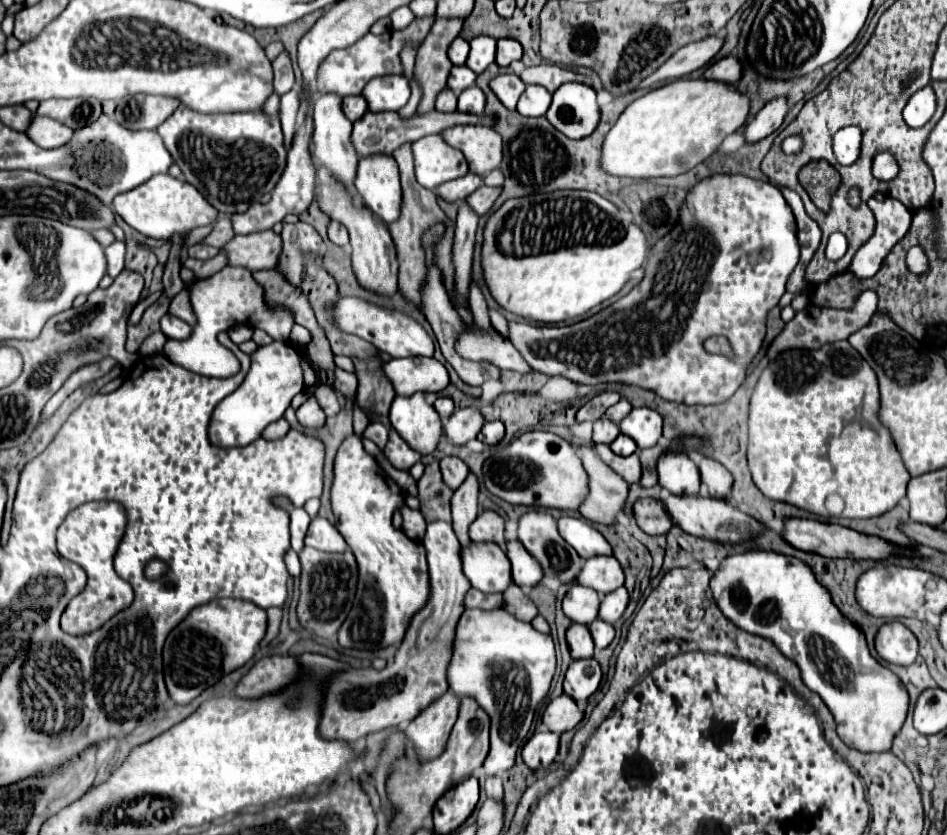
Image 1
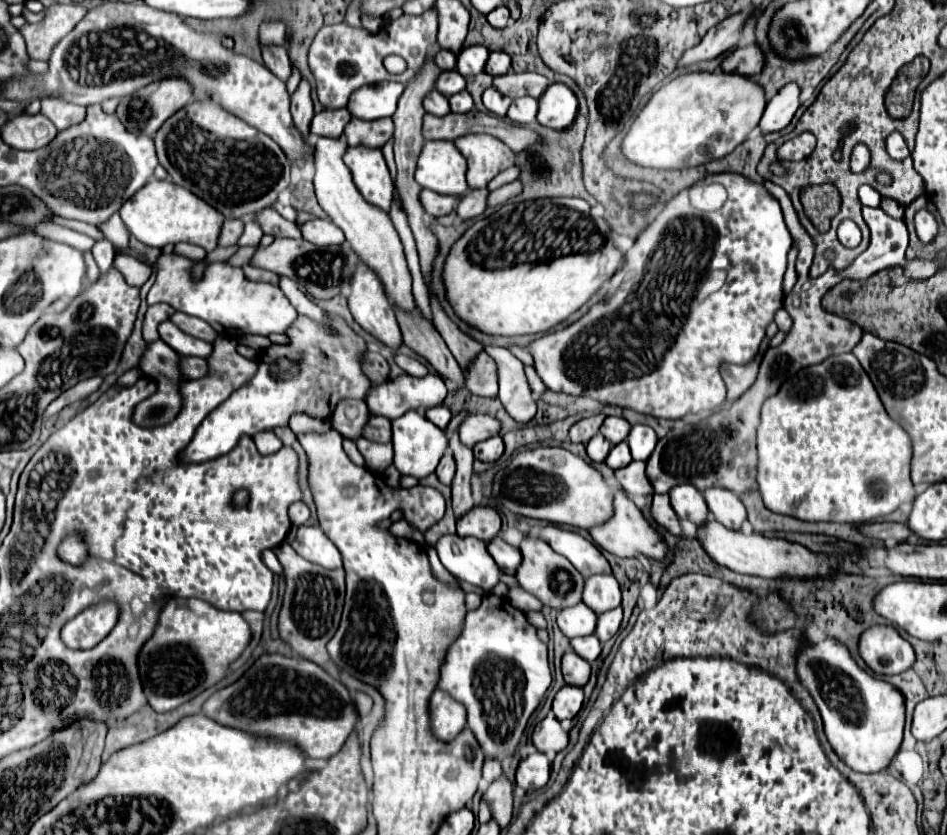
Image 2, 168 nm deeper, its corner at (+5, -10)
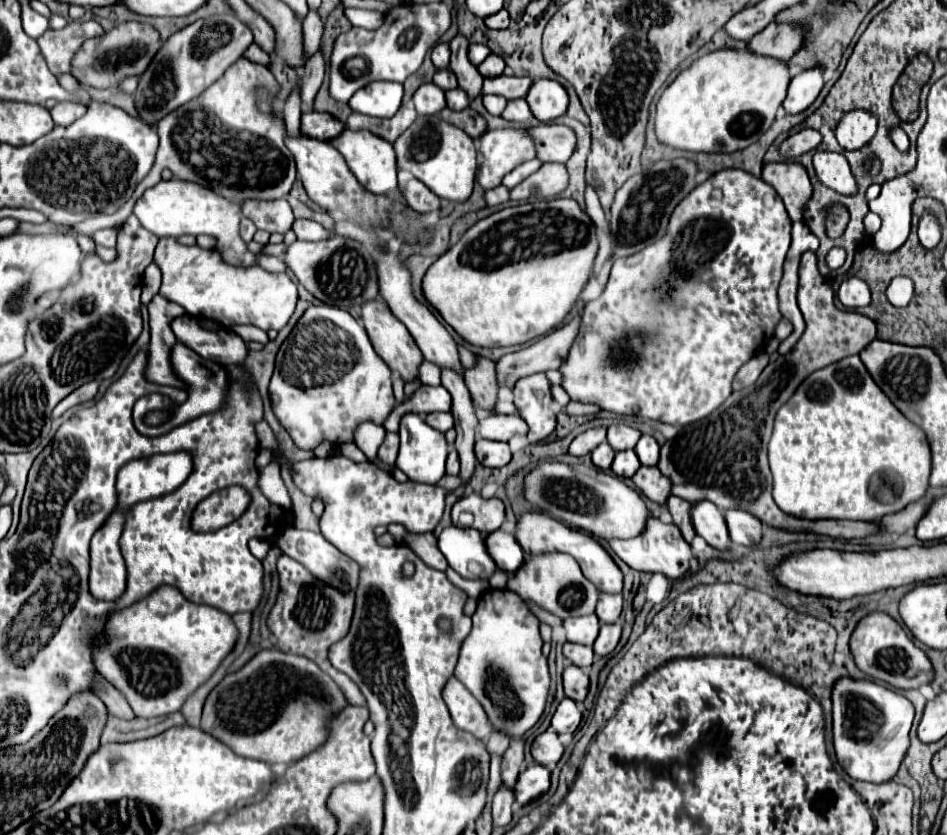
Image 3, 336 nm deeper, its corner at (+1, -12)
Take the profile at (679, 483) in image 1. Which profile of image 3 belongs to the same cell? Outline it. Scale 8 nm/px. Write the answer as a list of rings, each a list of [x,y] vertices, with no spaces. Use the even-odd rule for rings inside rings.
[[[709,501],[695,503],[691,509],[691,519],[697,535],[701,535],[711,547],[719,551],[729,551],[727,523],[723,521],[723,511]]]

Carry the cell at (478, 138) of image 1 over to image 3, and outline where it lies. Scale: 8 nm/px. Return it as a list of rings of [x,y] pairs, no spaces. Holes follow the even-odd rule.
[[[525,127],[493,129],[479,137],[479,151],[483,155],[479,183],[483,189],[497,187],[507,173],[517,165],[535,159],[535,143]]]

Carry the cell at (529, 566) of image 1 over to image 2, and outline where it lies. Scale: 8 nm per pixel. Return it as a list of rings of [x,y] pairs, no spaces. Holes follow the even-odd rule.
[[[497,537],[487,545],[487,549],[503,573],[509,573],[509,575],[517,573],[517,567],[521,565],[521,553],[517,547],[513,547]]]

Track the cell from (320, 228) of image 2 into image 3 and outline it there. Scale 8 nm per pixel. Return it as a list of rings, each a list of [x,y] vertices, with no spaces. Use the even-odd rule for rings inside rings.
[[[295,219],[291,229],[295,231],[297,239],[301,239],[301,241],[323,241],[323,239],[331,237],[331,233],[325,231],[319,223],[307,221],[307,219]]]

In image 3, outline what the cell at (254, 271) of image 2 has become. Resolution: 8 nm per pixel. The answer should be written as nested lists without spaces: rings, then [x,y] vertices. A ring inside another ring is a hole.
[[[179,179],[159,181],[155,187],[149,187],[137,199],[133,213],[139,217],[143,227],[157,237],[179,237],[185,233],[211,235],[217,239],[217,251],[227,263],[243,267],[255,265],[255,255],[249,253],[247,245],[239,237],[241,205],[235,205],[235,201],[227,201],[225,197],[211,193],[211,189],[203,189],[203,185]]]

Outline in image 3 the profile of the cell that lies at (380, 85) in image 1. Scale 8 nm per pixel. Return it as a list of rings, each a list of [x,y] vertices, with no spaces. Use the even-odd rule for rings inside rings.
[[[373,81],[355,93],[349,101],[351,109],[371,117],[393,117],[401,107],[403,85],[391,81]]]

